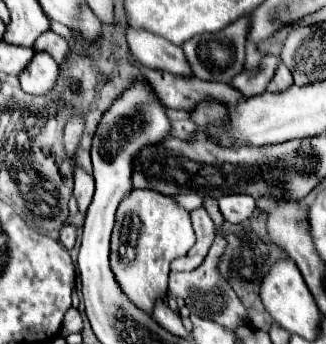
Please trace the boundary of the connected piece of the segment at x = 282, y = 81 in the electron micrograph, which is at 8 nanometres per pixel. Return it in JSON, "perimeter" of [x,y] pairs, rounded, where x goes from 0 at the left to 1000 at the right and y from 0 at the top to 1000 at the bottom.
{"perimeter":[[[862,183],[862,189],[850,195],[831,241],[819,247],[819,265],[825,265],[825,270],[856,270],[856,265],[868,265],[868,259],[887,259],[887,247],[899,247],[899,224],[893,224],[887,201]]]}

